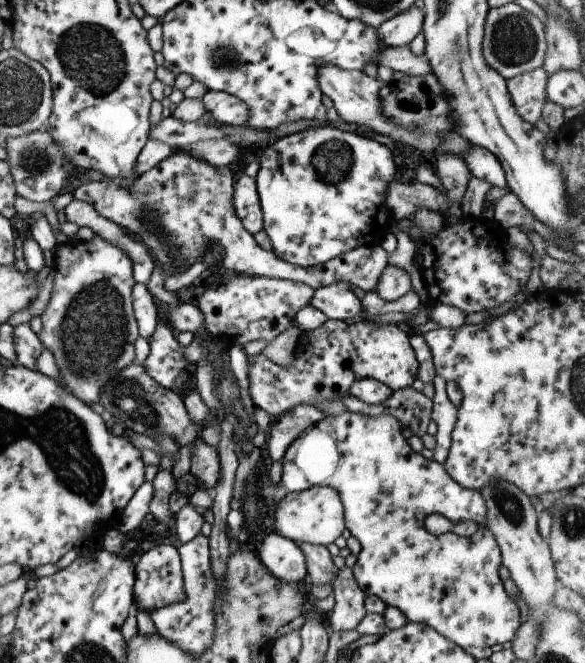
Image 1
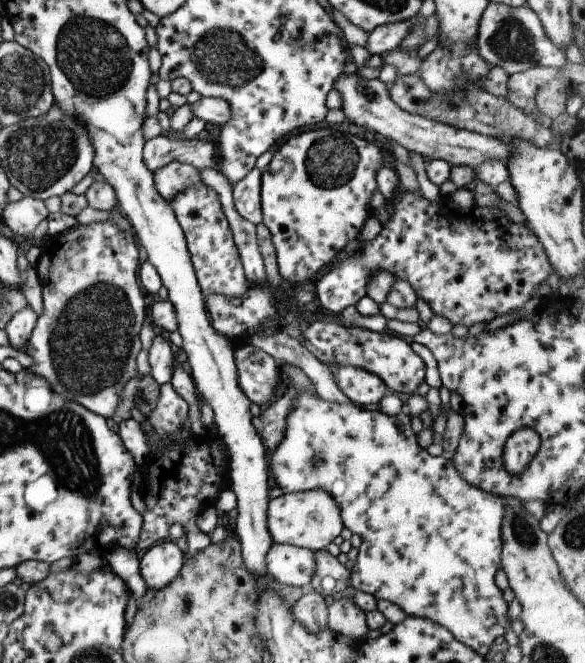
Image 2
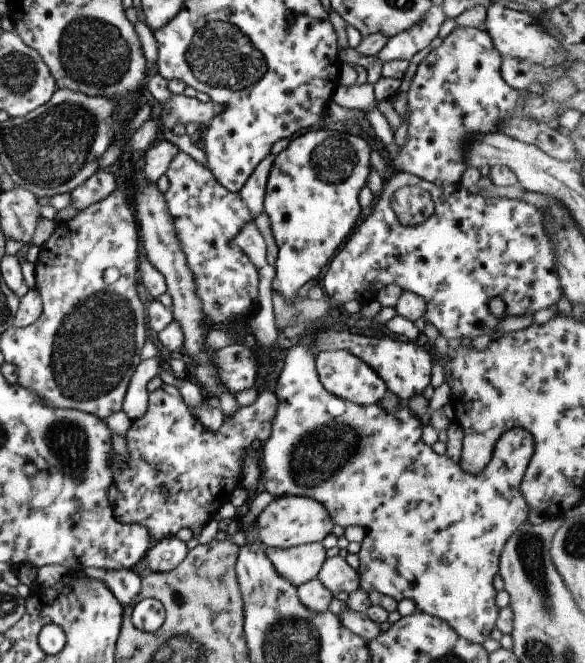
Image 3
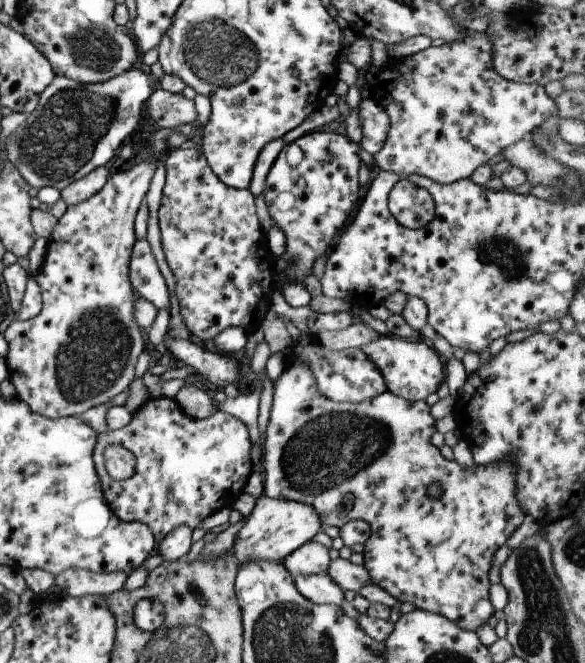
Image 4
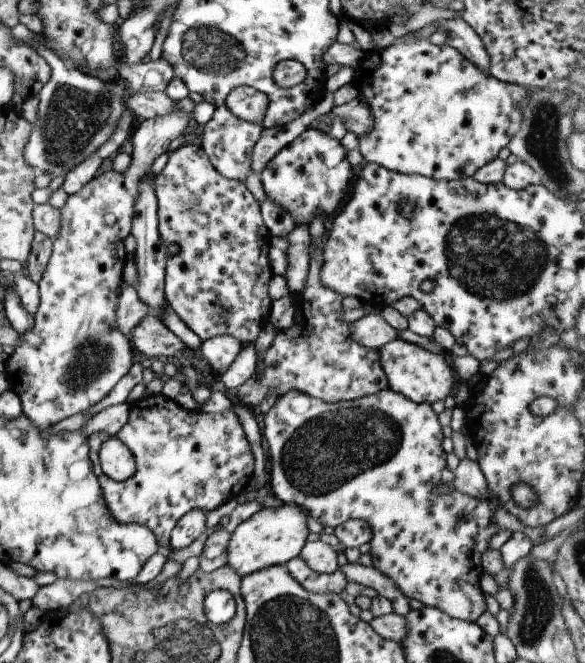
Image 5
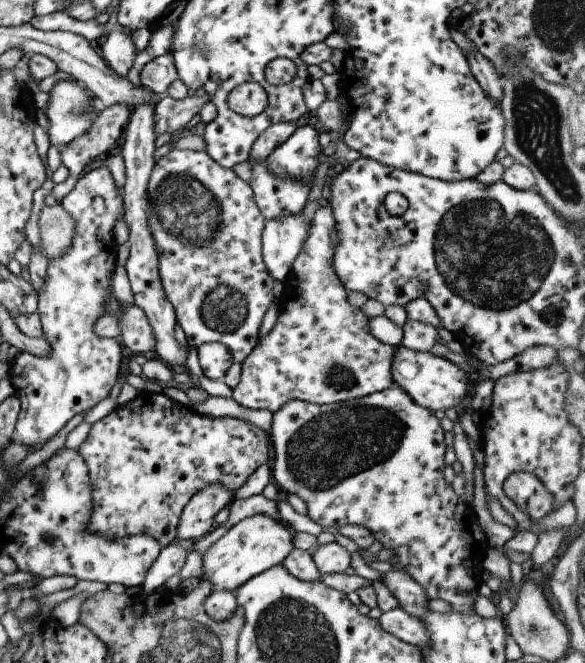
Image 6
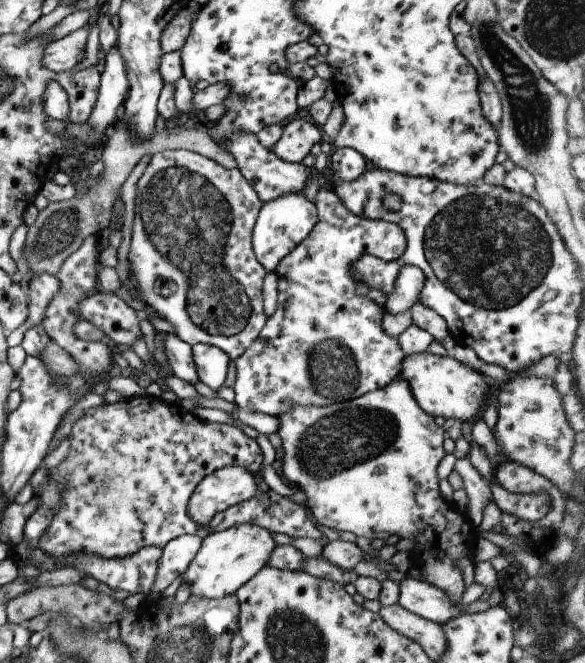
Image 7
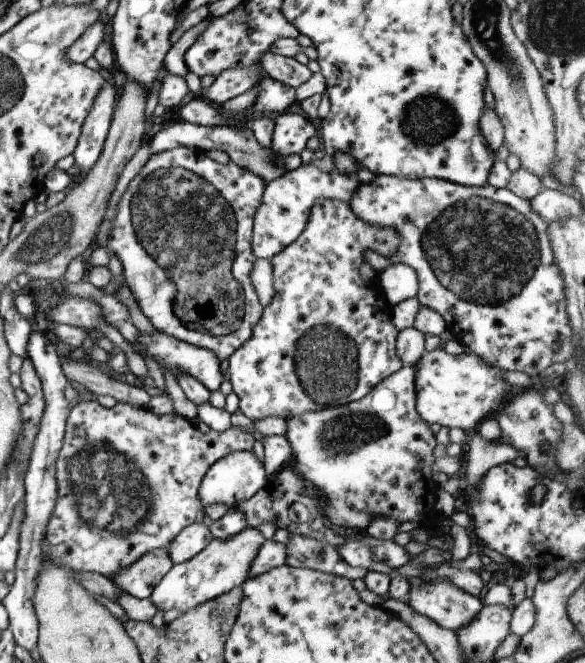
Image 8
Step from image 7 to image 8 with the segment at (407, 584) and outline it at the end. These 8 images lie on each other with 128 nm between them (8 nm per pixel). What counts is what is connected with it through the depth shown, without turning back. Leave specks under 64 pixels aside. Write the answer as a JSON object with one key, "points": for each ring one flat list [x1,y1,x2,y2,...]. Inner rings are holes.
{"points":[[447,579,410,586,405,602,413,612,453,632,469,624,483,605,481,599,463,592]]}

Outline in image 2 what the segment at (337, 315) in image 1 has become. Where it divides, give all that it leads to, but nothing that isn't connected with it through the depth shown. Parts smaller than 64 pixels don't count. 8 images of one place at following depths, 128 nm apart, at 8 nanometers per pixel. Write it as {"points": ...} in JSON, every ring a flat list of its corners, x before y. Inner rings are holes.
{"points":[[399,189,396,195,391,199,388,207,383,210,380,214,381,226,379,233,371,241,361,241,361,248,357,254,345,258,345,260,339,260,335,266,327,269,327,272,317,280,317,282,311,287,314,293,314,306,318,308,325,308,326,310,333,312,337,315,338,313,346,308,347,306,355,306,359,302,360,298,365,296,365,284,369,282,369,278,373,276,377,270,385,270,389,274,393,274,394,278,399,278,399,280,405,280,409,282,409,286,413,288,413,292,416,294,417,298,421,298,429,308,431,308,432,314,437,314,437,316,443,316,447,318,452,325,461,324,461,326,467,326,469,328,472,324,481,324,481,322,488,322,493,320,496,316,503,315,513,308,523,307,523,304,533,296,535,288,541,286,547,280,547,274,549,274,550,264,548,263,547,257,545,256,543,246,537,237,532,233,530,228,527,228,525,224,515,224,511,222,503,212,499,212,495,206,489,206,485,208,484,206,477,206,472,203,470,206,465,206,461,208,457,204,451,202,449,195,439,195,439,200,437,202,428,202,425,198,419,196,419,194,411,194,411,192]]}

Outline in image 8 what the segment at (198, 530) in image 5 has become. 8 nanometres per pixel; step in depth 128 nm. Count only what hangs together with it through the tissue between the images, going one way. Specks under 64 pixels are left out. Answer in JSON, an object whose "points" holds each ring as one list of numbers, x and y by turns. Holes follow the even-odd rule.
{"points":[[231,452,214,462,201,479,197,498,203,508,211,504,223,504,230,510,236,503,247,500,266,484,265,468,252,452]]}

